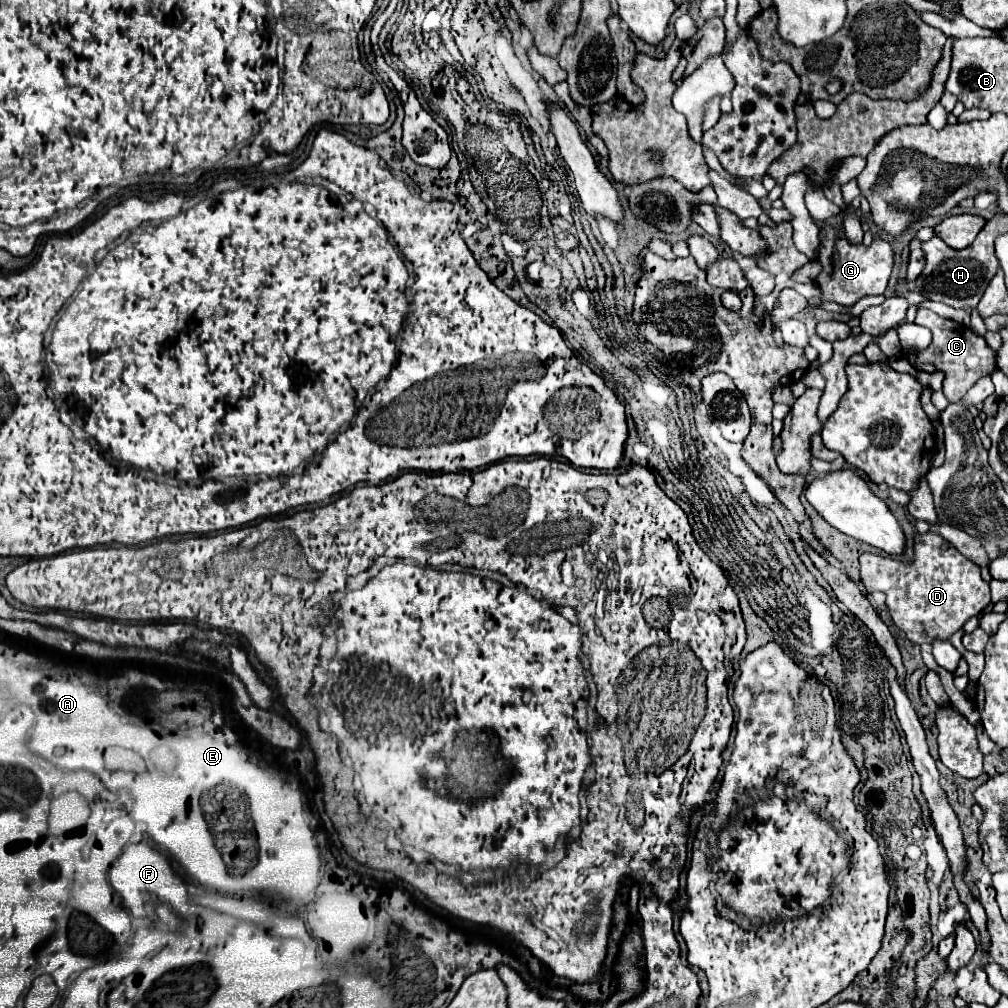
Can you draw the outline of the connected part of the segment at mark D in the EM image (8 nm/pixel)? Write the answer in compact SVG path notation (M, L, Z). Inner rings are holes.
M933 532L915 536L915 560L911 564L877 554L861 554L859 562L863 586L869 592L883 592L887 596L895 626L915 644L933 642L935 638L947 640L989 604L989 584L983 582L979 566L963 558L951 542Z

